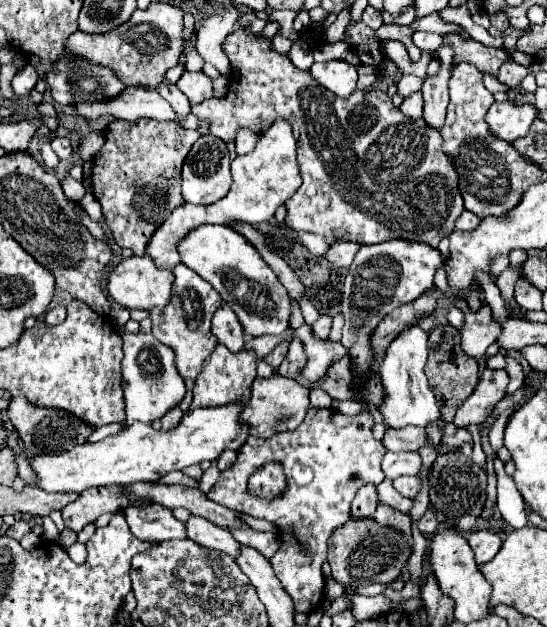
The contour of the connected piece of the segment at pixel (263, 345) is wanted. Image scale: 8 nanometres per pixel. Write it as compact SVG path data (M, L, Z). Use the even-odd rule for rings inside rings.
M263 336L263 338L251 338L245 344L245 350L253 352L257 356L257 360L261 360L263 356L267 356L273 348L273 344L277 344L277 340L281 340L281 336Z

